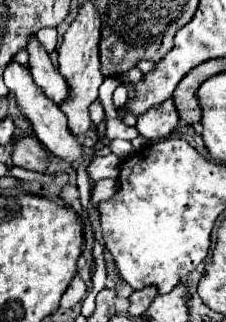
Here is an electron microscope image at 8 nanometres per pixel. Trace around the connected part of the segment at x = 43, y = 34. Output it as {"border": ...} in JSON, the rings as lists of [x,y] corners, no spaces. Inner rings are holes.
{"border":[[[43,28],[37,32],[39,42],[47,48],[47,52],[53,52],[57,46],[57,30],[55,28]]]}

